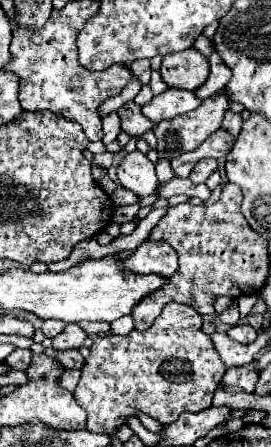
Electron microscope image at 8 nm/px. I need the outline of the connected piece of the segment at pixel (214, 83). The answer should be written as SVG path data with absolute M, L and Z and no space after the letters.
M212 52L212 56L208 58L208 62L210 62L210 76L198 88L198 98L200 100L204 100L204 98L212 96L214 92L218 92L220 88L224 88L228 84L228 80L232 78L232 72L228 70L228 66L222 62L222 58L216 52Z

